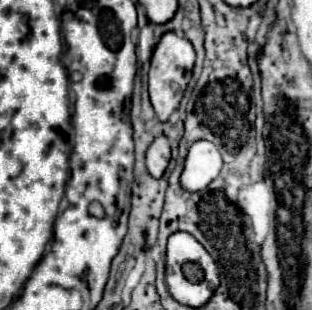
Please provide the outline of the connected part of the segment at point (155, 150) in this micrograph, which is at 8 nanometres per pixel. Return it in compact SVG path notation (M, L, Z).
M160 135L158 139L154 139L154 143L148 147L148 153L146 153L146 167L150 175L160 179L168 167L168 161L170 161L170 145L168 145L168 139Z

